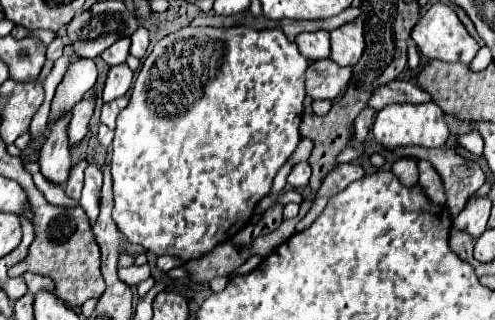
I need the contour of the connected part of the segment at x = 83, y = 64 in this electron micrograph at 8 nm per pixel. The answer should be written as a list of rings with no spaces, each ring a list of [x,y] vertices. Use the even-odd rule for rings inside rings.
[[[77,58],[75,62],[69,64],[67,68],[67,74],[63,78],[63,82],[57,86],[57,94],[51,102],[51,120],[55,120],[57,116],[61,116],[65,110],[73,108],[81,98],[83,94],[93,88],[97,80],[97,68],[95,68],[95,62],[93,60],[87,60],[87,58]]]

